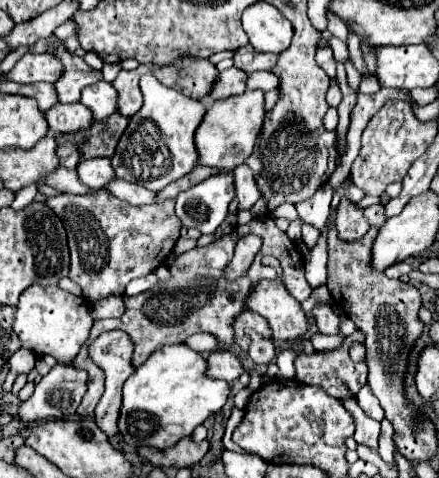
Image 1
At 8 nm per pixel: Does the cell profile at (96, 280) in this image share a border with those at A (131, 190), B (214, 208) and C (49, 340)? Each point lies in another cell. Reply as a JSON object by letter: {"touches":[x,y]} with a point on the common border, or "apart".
{"A":{"touches":[123,200]},"B":{"touches":[176,214]},"C":{"touches":[86,299]}}

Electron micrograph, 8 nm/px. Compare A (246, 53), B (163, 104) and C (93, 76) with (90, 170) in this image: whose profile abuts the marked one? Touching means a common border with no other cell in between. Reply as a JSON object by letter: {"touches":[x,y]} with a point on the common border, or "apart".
{"A":"apart","B":{"touches":[112,167]},"C":"apart"}

